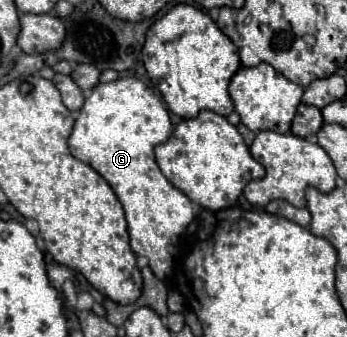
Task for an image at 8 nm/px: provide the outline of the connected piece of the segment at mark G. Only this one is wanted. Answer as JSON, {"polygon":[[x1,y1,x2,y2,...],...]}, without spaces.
{"polygon":[[128,76,98,84,92,90,68,140,72,156,92,166,118,196,128,222,130,248,150,260,150,268,160,280,172,276,178,238,194,220,190,198,166,180,154,158,154,146,166,142,170,134,172,122,158,93,138,78]]}

